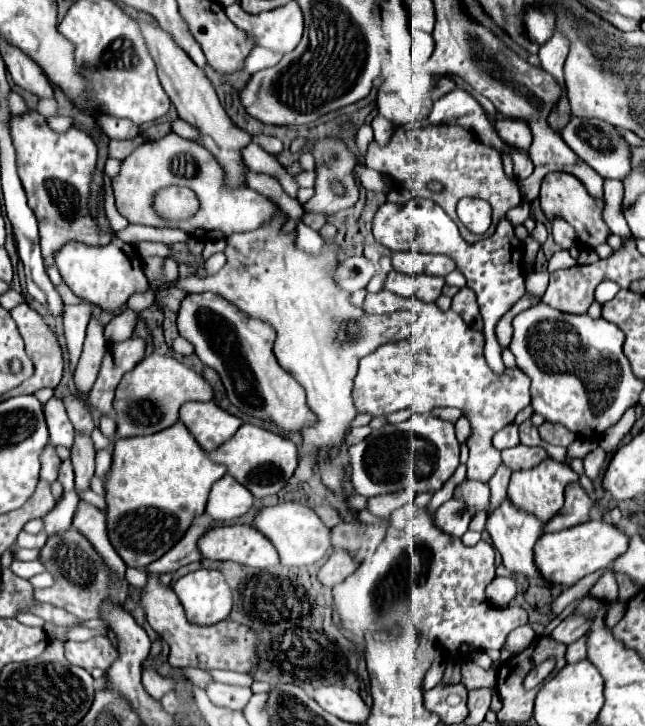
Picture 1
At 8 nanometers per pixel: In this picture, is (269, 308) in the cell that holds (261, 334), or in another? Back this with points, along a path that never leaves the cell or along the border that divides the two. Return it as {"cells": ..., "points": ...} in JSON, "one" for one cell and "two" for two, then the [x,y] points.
{"cells":"two","points":[[230,302],[242,313],[254,319],[264,320],[264,323],[273,327],[273,330],[276,332],[273,352],[278,365],[281,365],[282,368]]}

